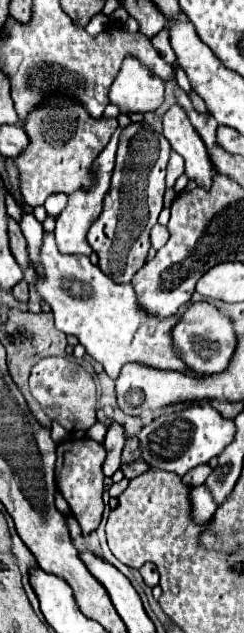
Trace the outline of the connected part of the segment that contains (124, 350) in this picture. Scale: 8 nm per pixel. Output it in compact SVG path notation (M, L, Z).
M43 233L39 257L43 265L43 277L35 277L35 289L51 305L55 327L67 335L75 335L85 351L103 365L111 379L119 375L121 361L137 361L157 369L177 369L195 375L173 355L171 327L177 323L177 317L155 319L145 315L137 307L131 285L117 285L97 265L93 265L89 257L83 257L81 261L79 255L63 255L57 251L53 233Z

